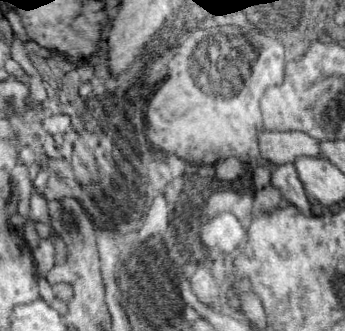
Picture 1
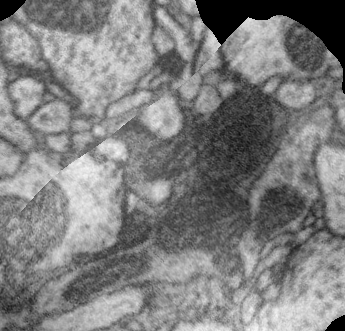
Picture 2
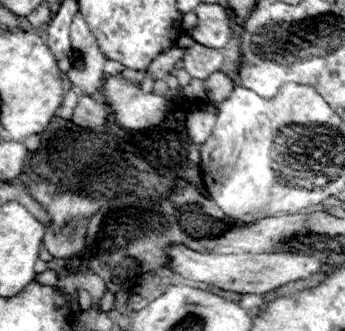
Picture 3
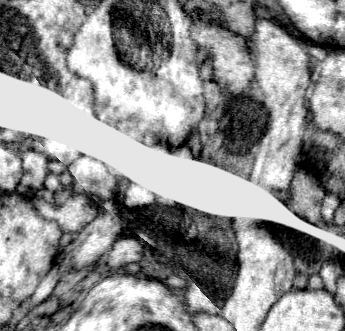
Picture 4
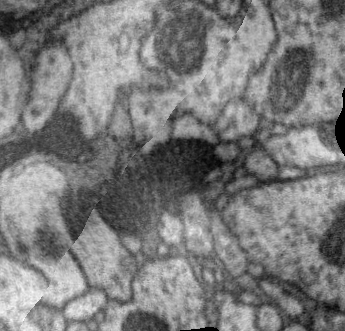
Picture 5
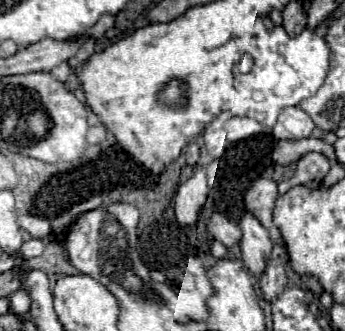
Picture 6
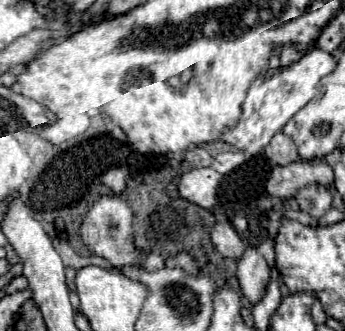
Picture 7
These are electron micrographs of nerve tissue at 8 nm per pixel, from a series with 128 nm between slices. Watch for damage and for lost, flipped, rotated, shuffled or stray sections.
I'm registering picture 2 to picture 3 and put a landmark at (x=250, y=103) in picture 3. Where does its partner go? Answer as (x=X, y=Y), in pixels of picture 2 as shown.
(x=31, y=162)

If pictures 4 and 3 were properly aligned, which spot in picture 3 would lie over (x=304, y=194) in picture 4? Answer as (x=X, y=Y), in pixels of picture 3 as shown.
(x=111, y=269)

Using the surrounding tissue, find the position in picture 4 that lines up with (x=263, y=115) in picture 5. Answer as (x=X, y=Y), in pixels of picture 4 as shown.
(x=22, y=138)

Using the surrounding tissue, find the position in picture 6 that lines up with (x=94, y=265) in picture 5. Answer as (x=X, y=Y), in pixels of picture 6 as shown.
(x=121, y=314)

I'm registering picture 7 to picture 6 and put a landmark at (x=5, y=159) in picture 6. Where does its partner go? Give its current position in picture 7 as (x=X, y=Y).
(x=13, y=144)

